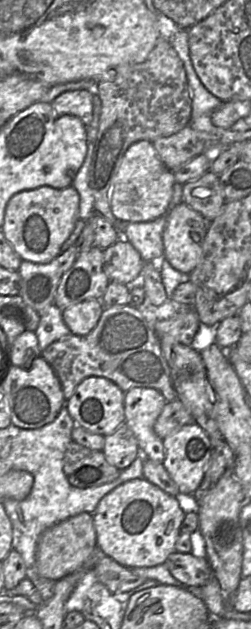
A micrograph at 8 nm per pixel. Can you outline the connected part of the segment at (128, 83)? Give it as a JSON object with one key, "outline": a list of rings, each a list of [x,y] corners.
{"outline":[[[160,39],[144,62],[118,65],[102,74],[97,94],[101,101],[101,112],[89,167],[88,185],[94,197],[94,213],[104,217],[116,228],[119,220],[112,213],[109,196],[114,176],[126,150],[135,142],[147,140],[152,143],[158,138],[169,137],[189,125],[192,112],[191,90],[177,52],[167,40]]]}

